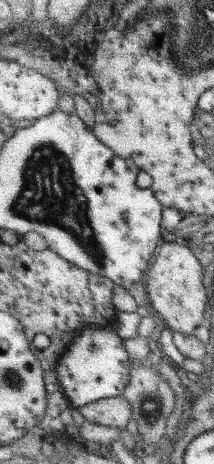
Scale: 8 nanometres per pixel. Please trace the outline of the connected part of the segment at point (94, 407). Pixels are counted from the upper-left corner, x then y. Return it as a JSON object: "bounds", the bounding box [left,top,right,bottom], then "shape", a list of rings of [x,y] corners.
{"bounds":[79,396,133,427],"shape":[[[124,396],[104,398],[79,409],[88,422],[98,423],[109,427],[128,426],[133,418],[132,403]]]}

